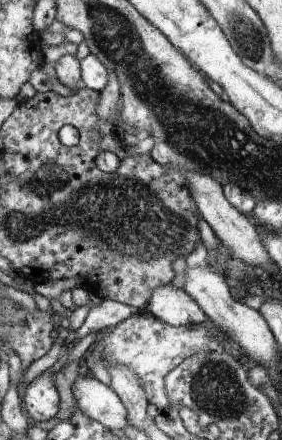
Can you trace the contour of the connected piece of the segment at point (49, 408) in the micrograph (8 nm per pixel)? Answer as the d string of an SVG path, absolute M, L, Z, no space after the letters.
M41 373L26 390L24 411L32 423L50 420L59 412L60 397L55 387L55 376Z

